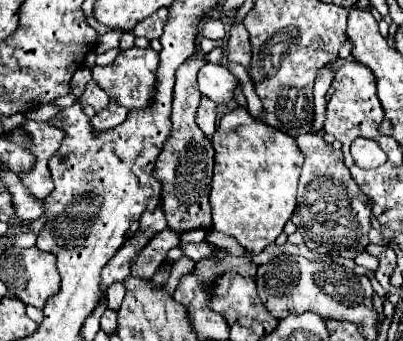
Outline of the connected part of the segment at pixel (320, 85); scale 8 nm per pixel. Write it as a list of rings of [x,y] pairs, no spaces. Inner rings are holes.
[[[325,65],[317,71],[317,77],[315,77],[315,125],[311,129],[311,133],[317,133],[321,127],[323,127],[323,121],[325,121],[325,95],[327,95],[327,89],[331,87],[333,83],[333,77],[335,77],[335,71],[331,69],[331,65]]]

